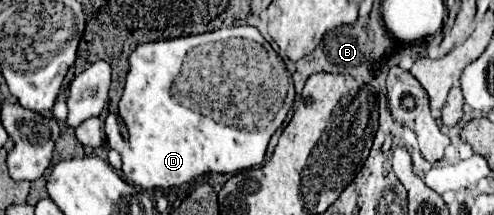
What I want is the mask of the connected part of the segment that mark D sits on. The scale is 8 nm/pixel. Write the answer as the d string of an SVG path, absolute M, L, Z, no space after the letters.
M232 25L232 33L216 29L202 35L144 43L130 55L130 71L120 97L118 115L126 127L124 141L112 143L110 133L106 141L122 155L124 177L142 189L178 187L202 173L236 173L250 169L264 161L270 137L286 119L288 87L290 77L282 57L256 27Z

